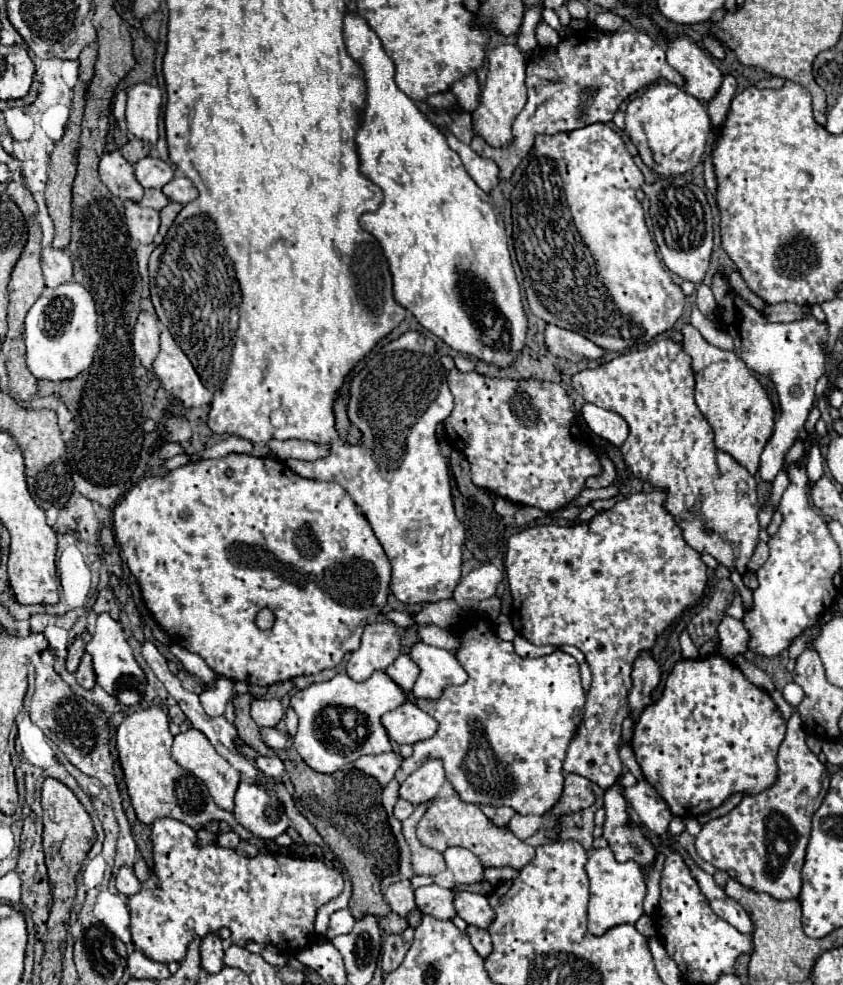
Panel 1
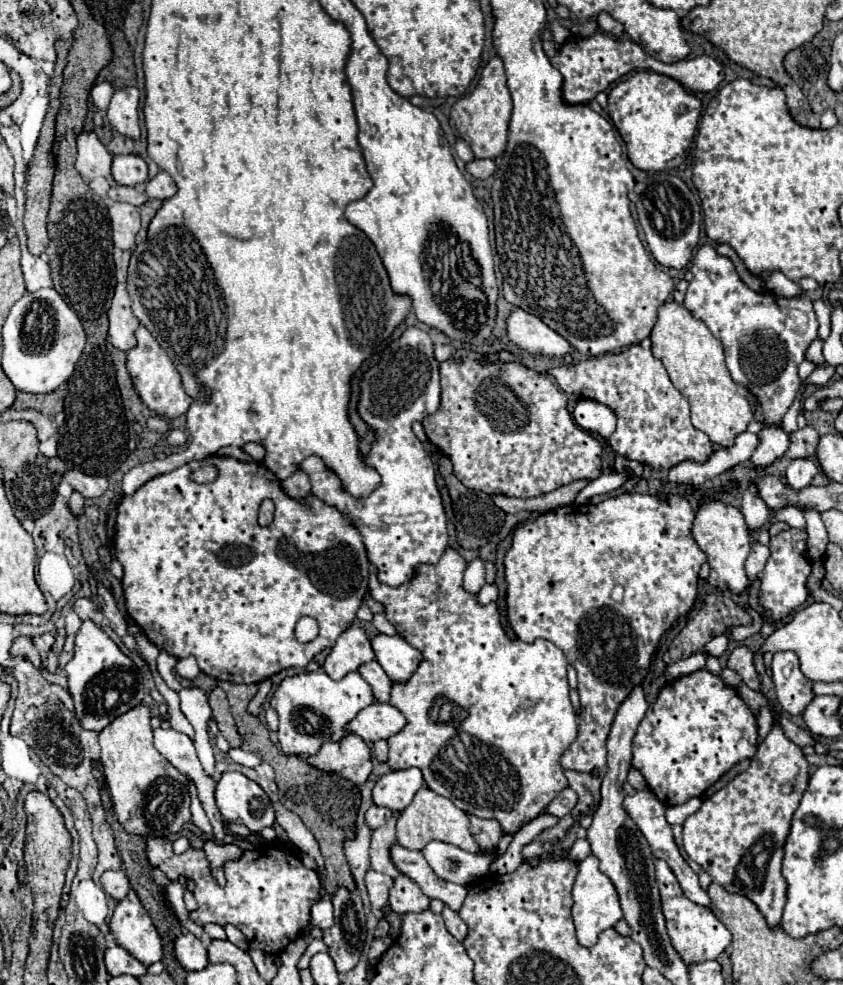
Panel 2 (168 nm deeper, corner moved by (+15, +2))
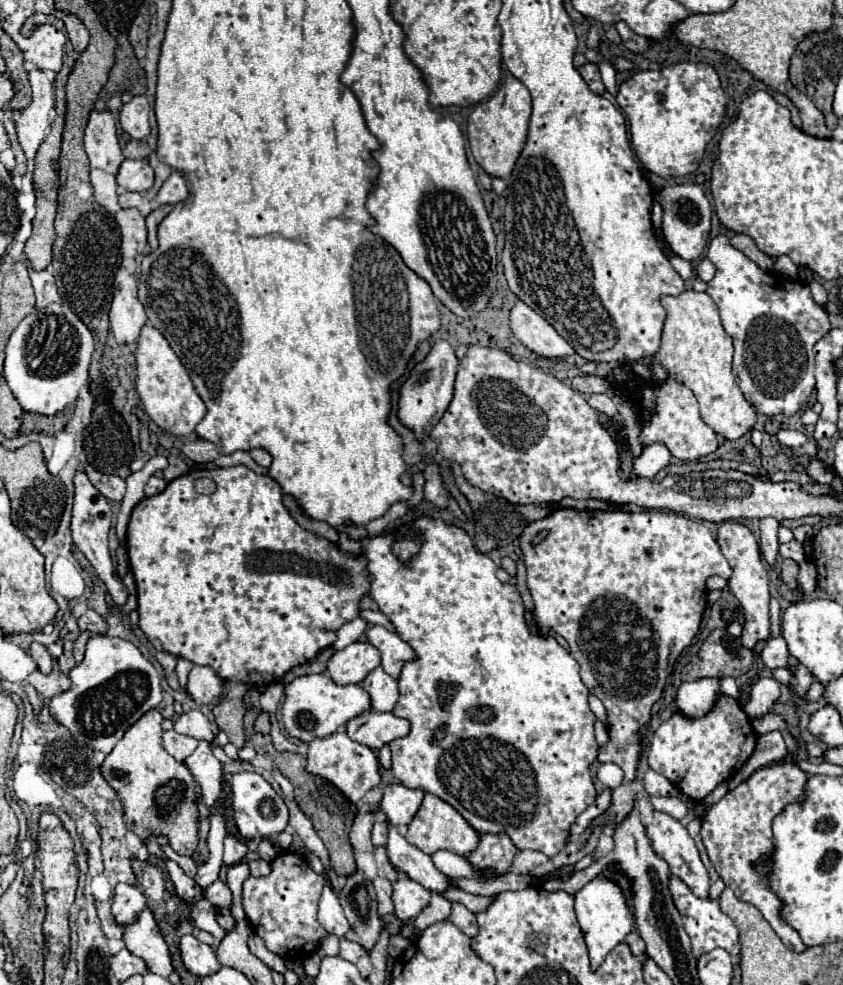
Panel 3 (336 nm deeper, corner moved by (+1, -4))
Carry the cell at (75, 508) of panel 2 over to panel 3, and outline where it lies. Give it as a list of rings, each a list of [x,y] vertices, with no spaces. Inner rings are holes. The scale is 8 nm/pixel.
[[[76,472],[74,476],[74,486],[76,486],[76,494],[74,494],[74,510],[72,510],[72,540],[74,544],[80,548],[80,552],[90,560],[90,564],[94,566],[96,574],[100,576],[100,580],[106,584],[108,594],[112,596],[112,600],[116,602],[116,606],[124,606],[126,598],[128,598],[128,590],[122,584],[122,580],[118,576],[114,576],[114,564],[108,552],[108,532],[110,532],[110,522],[112,522],[112,512],[110,512],[110,504],[108,500],[90,484],[90,480],[86,478],[84,472]]]

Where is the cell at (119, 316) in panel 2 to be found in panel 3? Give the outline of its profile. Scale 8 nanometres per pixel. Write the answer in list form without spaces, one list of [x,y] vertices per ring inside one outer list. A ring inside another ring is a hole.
[[[124,268],[118,270],[114,280],[114,300],[110,308],[110,330],[118,344],[132,344],[138,340],[142,326],[146,324],[144,306],[136,296],[136,278],[132,278]]]

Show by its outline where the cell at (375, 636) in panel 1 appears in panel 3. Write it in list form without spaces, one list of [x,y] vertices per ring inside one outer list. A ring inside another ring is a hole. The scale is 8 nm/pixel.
[[[358,640],[344,650],[338,650],[328,660],[330,678],[340,684],[360,684],[374,668],[380,666],[380,650],[366,640]]]

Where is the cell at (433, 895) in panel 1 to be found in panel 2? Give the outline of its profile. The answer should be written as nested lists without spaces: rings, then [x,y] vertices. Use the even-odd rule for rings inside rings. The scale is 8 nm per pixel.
[[[398,876],[398,878],[394,878],[394,884],[390,888],[388,904],[396,914],[422,912],[422,910],[428,910],[430,898],[424,896],[424,892],[418,888],[418,884],[412,882],[408,876]]]

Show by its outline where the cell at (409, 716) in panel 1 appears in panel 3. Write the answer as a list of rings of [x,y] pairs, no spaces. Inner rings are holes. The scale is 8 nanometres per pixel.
[[[366,712],[352,718],[346,724],[346,732],[354,742],[360,742],[372,750],[380,750],[396,738],[404,738],[410,732],[410,722],[394,716],[392,712]]]

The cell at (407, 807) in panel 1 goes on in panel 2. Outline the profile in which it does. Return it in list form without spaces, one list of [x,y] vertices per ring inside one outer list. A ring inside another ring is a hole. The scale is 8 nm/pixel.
[[[370,806],[368,808],[368,812],[366,812],[366,818],[364,818],[364,822],[372,828],[372,830],[376,830],[378,826],[382,826],[388,818],[392,816],[392,812],[388,810],[388,808],[380,808],[380,806]]]

